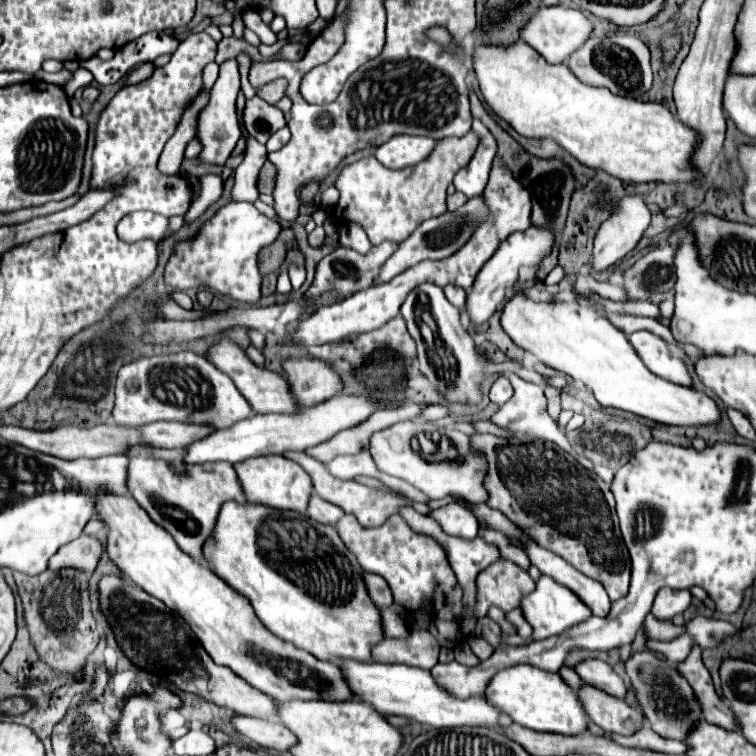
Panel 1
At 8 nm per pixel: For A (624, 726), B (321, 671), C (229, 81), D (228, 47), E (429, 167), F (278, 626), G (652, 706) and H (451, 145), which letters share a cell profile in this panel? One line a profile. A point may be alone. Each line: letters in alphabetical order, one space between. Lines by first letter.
A
B
C
D
E H
F
G

